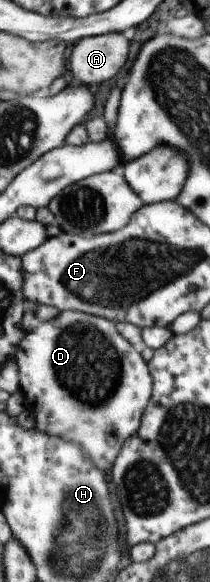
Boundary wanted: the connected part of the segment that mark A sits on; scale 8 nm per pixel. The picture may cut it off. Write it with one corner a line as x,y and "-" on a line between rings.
107,33
79,40
71,52
71,80
100,85
115,77
129,55
129,41
121,33

